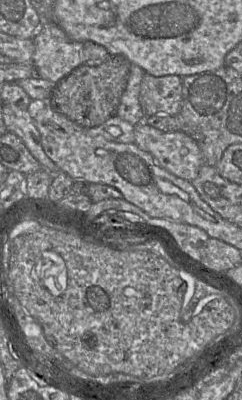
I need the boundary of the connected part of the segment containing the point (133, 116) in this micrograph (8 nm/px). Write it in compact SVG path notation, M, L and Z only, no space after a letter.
M131 64L126 88L120 98L116 115L136 126L145 120L145 115L139 102L142 78L145 71L138 65Z

